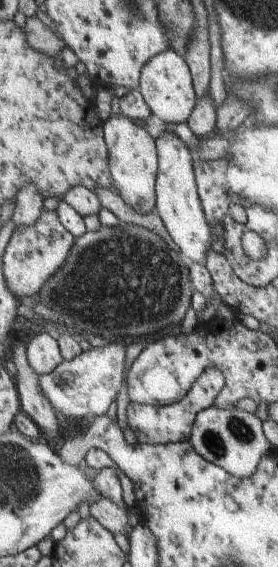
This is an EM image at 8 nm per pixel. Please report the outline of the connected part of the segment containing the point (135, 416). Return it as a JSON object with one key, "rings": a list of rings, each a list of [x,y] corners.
{"rings":[[[216,367],[206,369],[183,400],[169,406],[153,406],[132,402],[126,415],[129,427],[137,435],[140,444],[169,444],[186,442],[191,438],[196,418],[201,411],[215,405],[216,398],[226,385],[224,374]]]}

